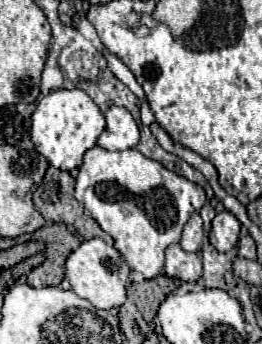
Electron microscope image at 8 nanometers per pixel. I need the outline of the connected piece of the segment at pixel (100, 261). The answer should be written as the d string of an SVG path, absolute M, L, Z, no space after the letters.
M102 239L84 241L66 259L66 279L70 281L72 291L78 297L88 299L96 309L112 309L124 305L128 275L130 275L130 267L126 259L116 249L112 251Z

